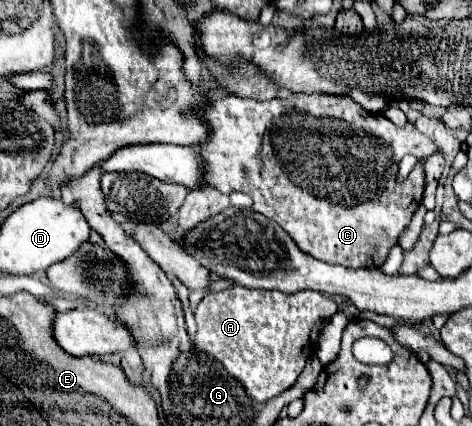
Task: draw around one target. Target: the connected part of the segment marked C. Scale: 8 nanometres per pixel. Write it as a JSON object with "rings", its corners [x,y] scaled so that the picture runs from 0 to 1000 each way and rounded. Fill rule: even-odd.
{"rings":[[[610,221],[602,225],[602,235],[581,230],[568,239],[547,239],[547,235],[530,235],[530,230],[508,230],[508,225],[475,225],[462,230],[458,239],[449,239],[436,254],[436,282],[449,291],[449,319],[441,324],[441,333],[432,343],[424,343],[424,366],[432,376],[432,394],[436,394],[436,427],[453,441],[462,441],[475,455],[487,455],[496,446],[504,451],[521,451],[525,460],[534,460],[538,479],[534,488],[559,507],[568,507],[572,516],[589,521],[610,549],[614,559],[631,573],[631,582],[674,610],[699,615],[699,620],[725,620],[725,624],[742,624],[742,629],[801,629],[814,606],[822,601],[826,582],[843,568],[847,549],[856,545],[856,535],[864,531],[864,521],[873,516],[873,502],[881,498],[881,488],[894,474],[894,455],[898,455],[898,432],[903,432],[903,408],[898,408],[898,376],[915,362],[928,357],[924,338],[915,338],[915,329],[907,319],[898,319],[894,310],[881,305],[881,296],[873,286],[860,286],[860,296],[843,300],[835,296],[814,268],[792,268],[780,263],[775,254],[767,254],[763,244],[754,244],[742,225],[695,225],[695,221]],[[860,362],[877,362],[886,371],[881,390],[873,394],[873,404],[864,408],[864,418],[856,427],[843,427],[843,385]]]}

